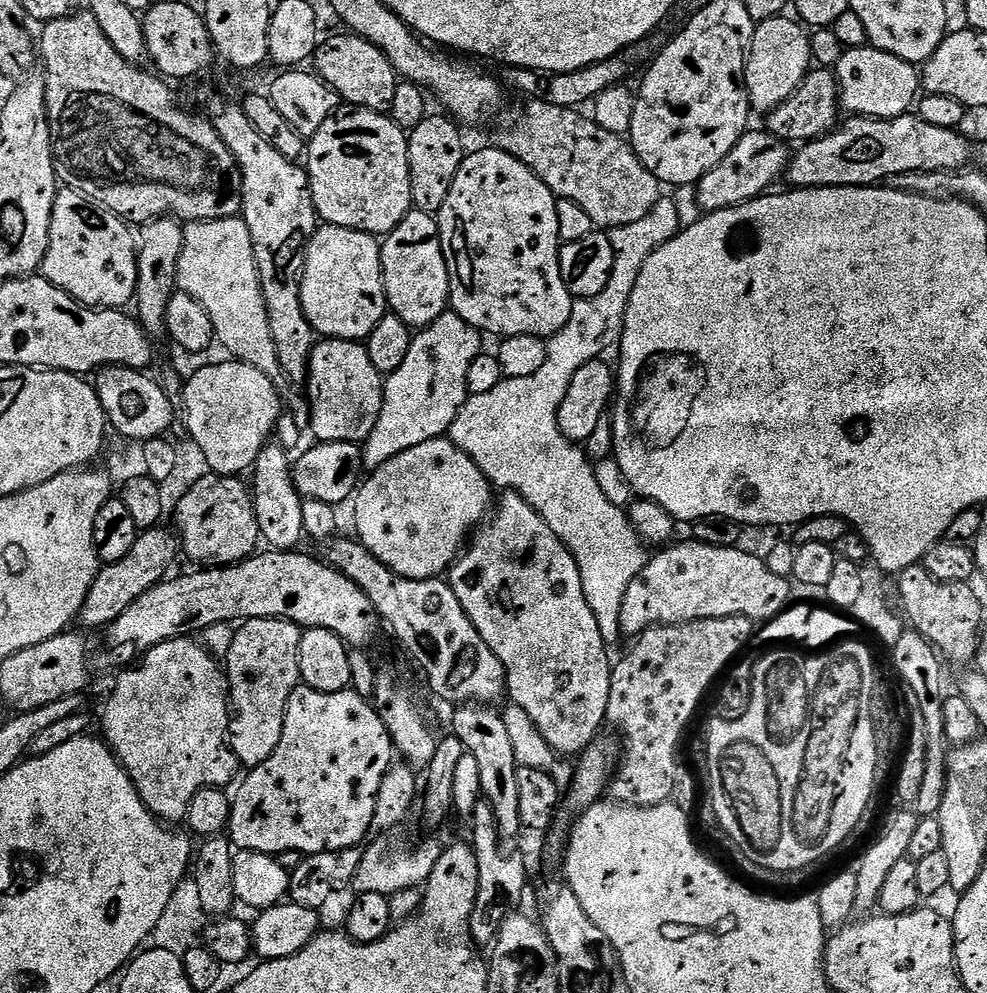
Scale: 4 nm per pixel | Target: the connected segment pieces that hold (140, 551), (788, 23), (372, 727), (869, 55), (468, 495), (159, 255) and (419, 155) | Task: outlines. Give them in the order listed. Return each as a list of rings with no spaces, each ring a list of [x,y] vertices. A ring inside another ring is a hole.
[[[164,526],[141,531],[137,535],[134,546],[130,546],[130,554],[126,554],[126,558],[101,567],[90,586],[90,594],[86,594],[86,602],[82,602],[82,610],[78,617],[81,629],[107,629],[108,625],[113,624],[118,618],[118,614],[122,614],[122,610],[130,606],[130,602],[142,598],[146,590],[150,590],[169,575],[168,567],[175,562],[176,552],[178,556],[177,537],[169,532],[164,529]]]
[[[781,14],[759,21],[752,36],[744,66],[744,89],[748,92],[748,103],[753,113],[767,114],[782,106],[782,102],[798,90],[813,67],[809,29],[799,19],[789,16]]]
[[[298,686],[286,702],[282,738],[278,738],[274,754],[247,773],[248,777],[239,781],[241,784],[236,796],[234,792],[231,797],[232,813],[228,819],[227,835],[232,835],[237,849],[274,857],[286,851],[309,854],[342,851],[363,845],[364,835],[371,833],[375,798],[378,797],[383,776],[393,763],[390,734],[365,697],[351,690],[326,694]]]
[[[865,46],[844,51],[835,66],[840,106],[856,118],[889,120],[905,115],[917,103],[922,92],[922,76],[917,65],[906,62],[880,48]]]
[[[447,438],[422,442],[422,446],[410,446],[410,450],[402,450],[402,454],[390,458],[390,462],[375,469],[369,476],[372,477],[369,480],[367,477],[359,485],[354,496],[355,535],[378,562],[385,564],[396,576],[404,576],[408,580],[443,577],[464,551],[476,529],[485,523],[494,504],[494,488],[486,474],[482,474],[475,462]]]
[[[162,216],[159,220],[150,220],[143,225],[138,232],[138,247],[136,249],[136,295],[134,297],[135,319],[140,321],[144,331],[153,338],[165,335],[164,319],[166,318],[166,306],[170,298],[178,290],[176,275],[178,274],[178,262],[184,245],[185,225],[181,221]]]
[[[429,114],[418,127],[407,133],[412,202],[417,212],[439,213],[466,155],[464,140],[456,129],[457,121],[447,115],[444,116]]]

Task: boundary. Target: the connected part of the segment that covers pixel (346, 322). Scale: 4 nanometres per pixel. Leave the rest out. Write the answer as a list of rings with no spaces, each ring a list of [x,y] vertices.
[[[333,224],[317,227],[315,234],[309,238],[300,272],[300,301],[317,337],[364,342],[374,326],[389,315],[380,245],[381,241],[368,232]]]

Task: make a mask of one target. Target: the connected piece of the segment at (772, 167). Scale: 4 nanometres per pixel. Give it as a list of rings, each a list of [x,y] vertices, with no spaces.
[[[767,130],[745,132],[743,138],[736,143],[734,150],[714,166],[695,185],[696,200],[704,207],[705,213],[717,212],[719,208],[735,208],[737,204],[745,204],[747,200],[755,200],[769,191],[768,188],[776,179],[783,177],[788,170],[790,148],[785,141],[779,140]]]

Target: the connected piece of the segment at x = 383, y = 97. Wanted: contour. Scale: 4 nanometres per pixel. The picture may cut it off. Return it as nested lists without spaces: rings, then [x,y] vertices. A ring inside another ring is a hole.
[[[343,35],[332,36],[325,44],[323,41],[317,47],[314,57],[315,75],[326,81],[340,95],[345,105],[353,108],[369,108],[385,114],[391,113],[398,74],[390,58],[386,58],[386,54],[378,50],[378,46],[366,42],[358,35]]]

